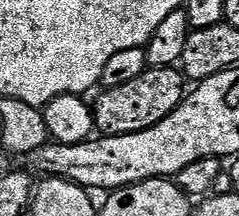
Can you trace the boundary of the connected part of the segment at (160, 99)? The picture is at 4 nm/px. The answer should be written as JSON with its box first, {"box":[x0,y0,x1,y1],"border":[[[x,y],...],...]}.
{"box":[95,67,187,135],"border":[[[152,67],[145,70],[139,79],[134,79],[132,83],[126,83],[124,87],[106,89],[100,95],[97,105],[95,103],[95,125],[102,134],[105,135],[127,135],[135,131],[147,131],[155,127],[179,103],[187,96],[187,78],[180,68],[154,69]]]}

